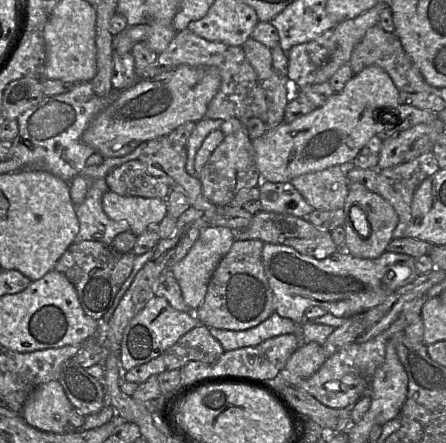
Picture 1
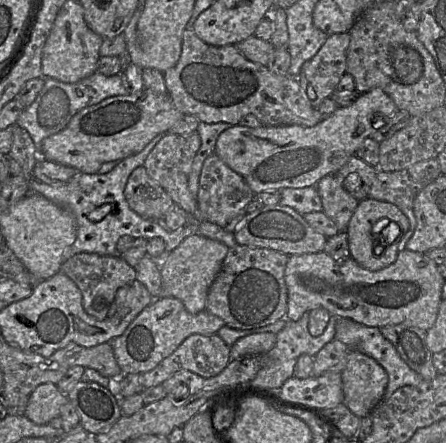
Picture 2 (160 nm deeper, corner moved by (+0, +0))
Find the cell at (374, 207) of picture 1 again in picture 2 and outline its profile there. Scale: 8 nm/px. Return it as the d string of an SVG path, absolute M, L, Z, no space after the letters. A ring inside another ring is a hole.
M367 197L359 201L345 231L347 234L350 257L365 269L370 271L382 270L395 262L399 253L400 242L408 230L409 221L398 207L389 202ZM380 219L389 219L391 222L395 222L400 227L401 236L393 243L384 245L384 250L379 254L378 250L375 249L373 245L374 240L377 240L379 235L383 234L384 226L382 222L379 227L377 225ZM378 229L382 232L379 233Z

